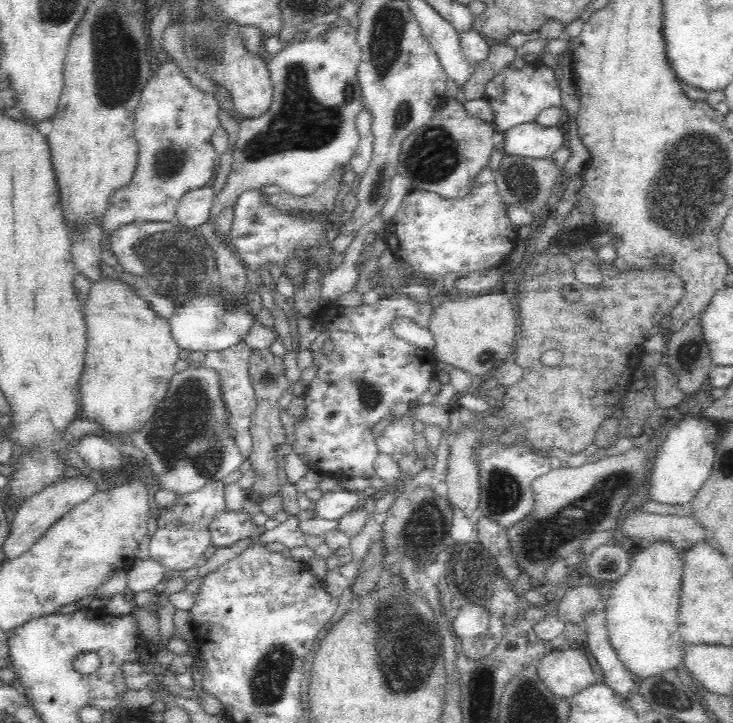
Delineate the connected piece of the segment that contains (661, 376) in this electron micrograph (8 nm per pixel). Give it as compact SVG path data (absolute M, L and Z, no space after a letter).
M662 361L655 368L654 377L656 381L654 397L657 408L666 410L677 407L684 400L686 394L680 390L677 374L672 370L672 367Z

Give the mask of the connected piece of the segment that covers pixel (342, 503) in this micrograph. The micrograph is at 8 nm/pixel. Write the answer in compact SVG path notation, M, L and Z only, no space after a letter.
M341 487L324 493L314 504L316 518L336 521L356 509L357 496Z

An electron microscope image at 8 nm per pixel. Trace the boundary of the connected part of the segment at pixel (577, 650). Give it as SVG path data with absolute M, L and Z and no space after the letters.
M580 645L550 649L538 660L539 676L558 696L572 696L596 684L596 674Z

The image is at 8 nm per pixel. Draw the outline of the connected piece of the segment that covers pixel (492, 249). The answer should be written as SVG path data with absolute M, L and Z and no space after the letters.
M485 165L474 178L472 188L468 190L466 196L448 199L435 192L411 190L403 198L397 213L387 223L385 237L395 258L405 264L408 272L419 272L438 283L448 272L464 277L507 261L515 245L524 235L510 221L504 202L494 182L494 172Z

